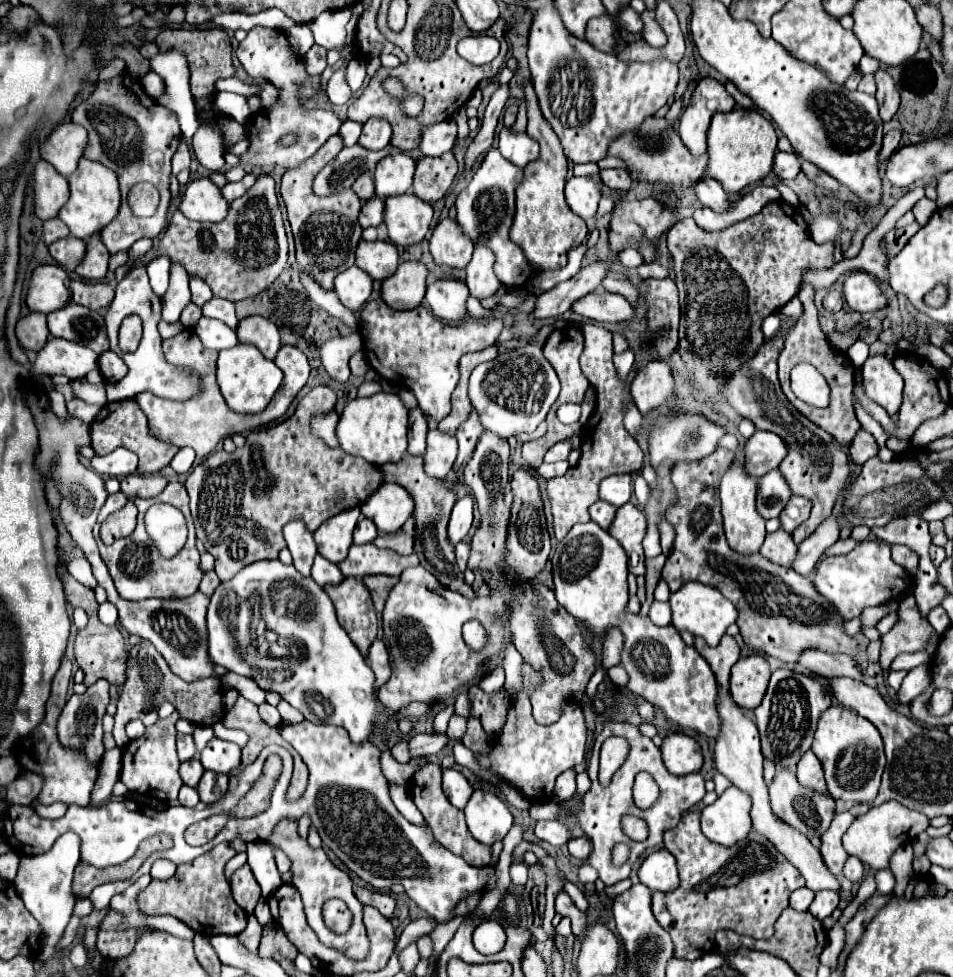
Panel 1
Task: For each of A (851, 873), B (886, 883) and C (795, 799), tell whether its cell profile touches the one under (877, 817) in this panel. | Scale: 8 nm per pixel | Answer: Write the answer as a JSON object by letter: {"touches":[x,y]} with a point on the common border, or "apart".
{"A":{"touches":[860,860]},"B":{"touches":[882,869]},"C":"apart"}

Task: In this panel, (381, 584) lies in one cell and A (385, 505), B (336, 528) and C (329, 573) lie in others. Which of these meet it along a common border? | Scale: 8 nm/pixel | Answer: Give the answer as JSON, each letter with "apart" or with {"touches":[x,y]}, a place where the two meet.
{"A":"apart","B":"apart","C":"apart"}

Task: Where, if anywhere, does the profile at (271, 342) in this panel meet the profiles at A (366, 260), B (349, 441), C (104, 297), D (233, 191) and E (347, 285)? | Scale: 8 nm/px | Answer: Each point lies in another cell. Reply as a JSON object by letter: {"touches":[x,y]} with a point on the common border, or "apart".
{"A":"apart","B":"apart","C":"apart","D":"apart","E":"apart"}

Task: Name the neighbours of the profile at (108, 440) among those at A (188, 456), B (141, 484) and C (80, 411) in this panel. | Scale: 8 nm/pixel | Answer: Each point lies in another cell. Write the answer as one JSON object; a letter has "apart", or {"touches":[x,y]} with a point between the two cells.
{"A":{"touches":[173,456]},"B":{"touches":[147,474]},"C":{"touches":[98,413]}}

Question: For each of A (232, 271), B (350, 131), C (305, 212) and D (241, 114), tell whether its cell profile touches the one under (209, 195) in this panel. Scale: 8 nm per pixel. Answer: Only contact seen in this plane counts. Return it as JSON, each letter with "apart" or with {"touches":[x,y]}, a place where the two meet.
{"A":{"touches":[204,221]},"B":"apart","C":"apart","D":"apart"}

